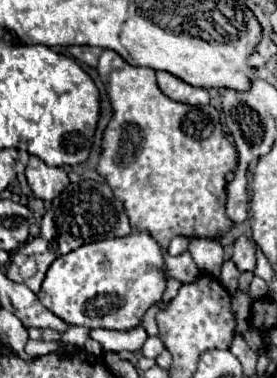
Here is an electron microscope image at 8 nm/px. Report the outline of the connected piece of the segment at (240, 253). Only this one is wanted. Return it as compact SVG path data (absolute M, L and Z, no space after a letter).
M244 236L238 238L236 244L234 244L232 260L234 260L234 264L238 266L240 272L254 270L254 266L256 266L256 254L254 254L254 244L252 244L252 240L248 240L248 238L244 238Z

